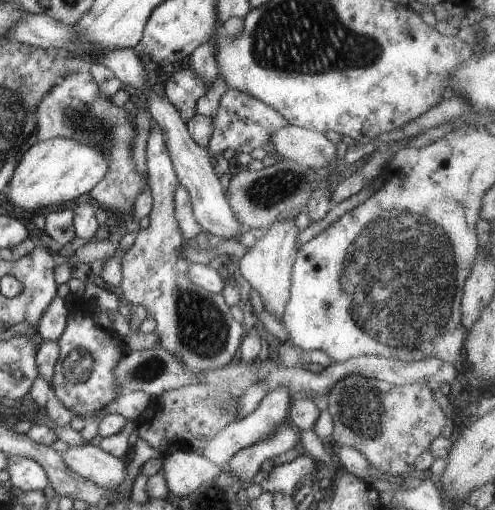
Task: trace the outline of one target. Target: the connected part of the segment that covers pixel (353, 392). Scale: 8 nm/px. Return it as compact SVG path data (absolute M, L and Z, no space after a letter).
M350 375L327 393L327 411L332 417L334 444L359 450L369 464L389 475L409 474L417 455L448 422L428 386L408 384L390 386L381 380Z

